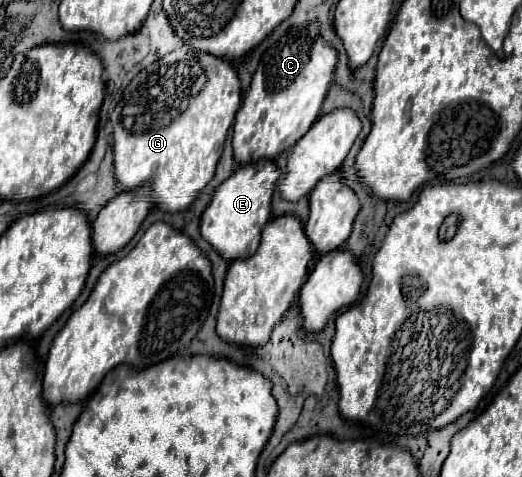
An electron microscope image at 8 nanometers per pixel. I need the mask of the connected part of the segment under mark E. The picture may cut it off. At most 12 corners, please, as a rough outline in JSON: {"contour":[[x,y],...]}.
{"contour":[[239,166],[215,190],[201,236],[225,258],[251,256],[281,172]]}

